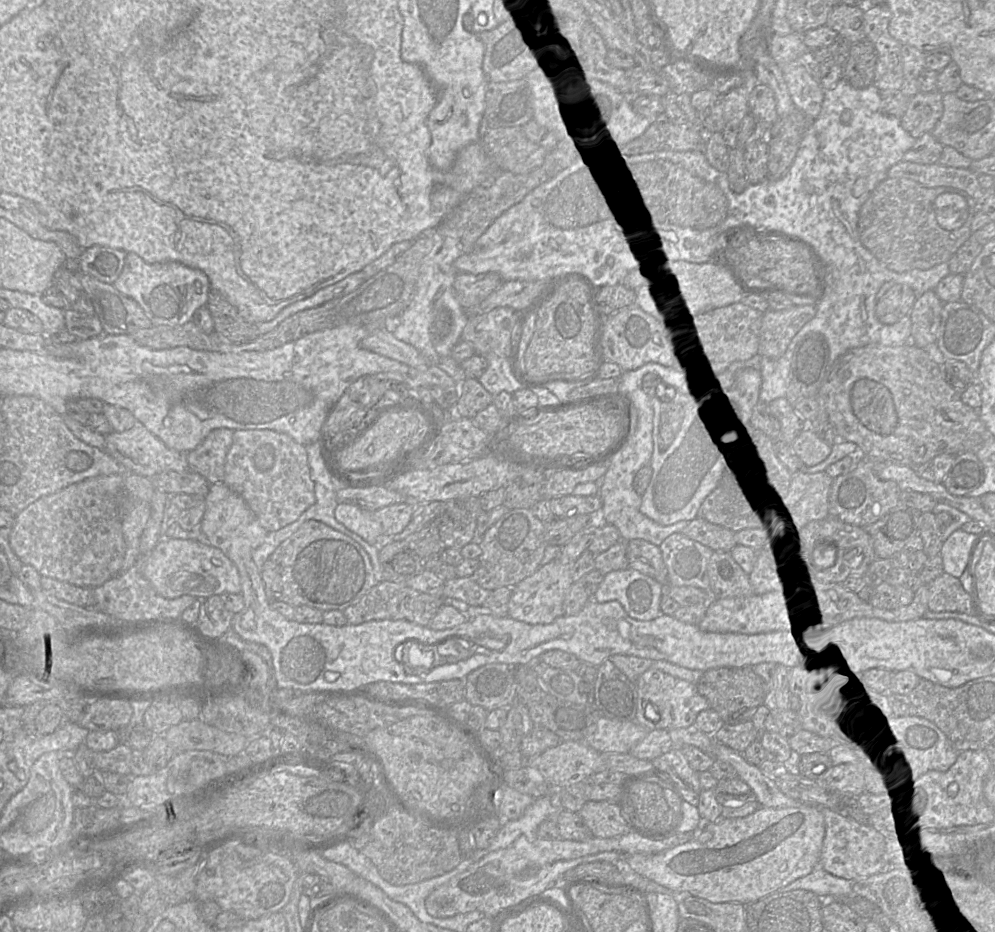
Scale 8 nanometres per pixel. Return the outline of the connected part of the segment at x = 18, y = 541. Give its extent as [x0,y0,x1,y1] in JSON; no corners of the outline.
[9,474,126,588]

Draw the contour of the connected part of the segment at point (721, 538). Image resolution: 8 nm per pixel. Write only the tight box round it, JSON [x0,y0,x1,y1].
[681,517,737,552]

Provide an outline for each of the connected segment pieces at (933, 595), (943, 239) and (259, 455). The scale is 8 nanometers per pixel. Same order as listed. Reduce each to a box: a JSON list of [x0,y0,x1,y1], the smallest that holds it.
[[928,572,971,615],[858,177,978,270],[223,430,315,532]]

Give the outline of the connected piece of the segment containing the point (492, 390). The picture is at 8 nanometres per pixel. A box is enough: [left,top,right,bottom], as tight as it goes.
[478,352,525,397]

